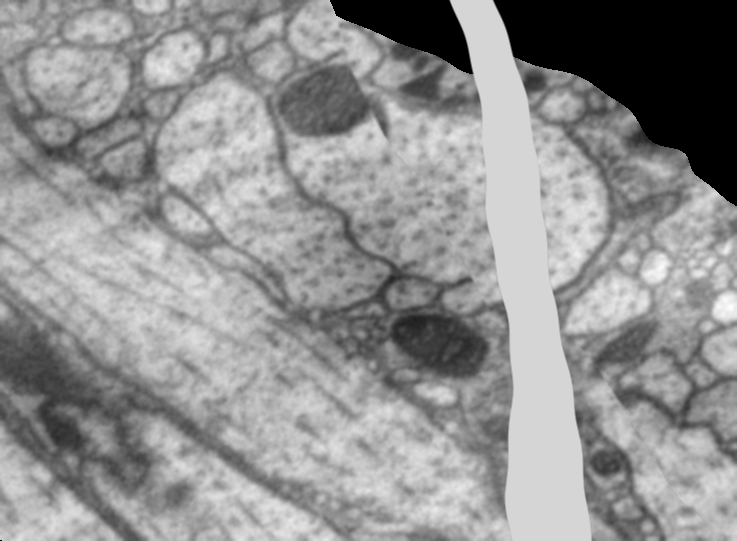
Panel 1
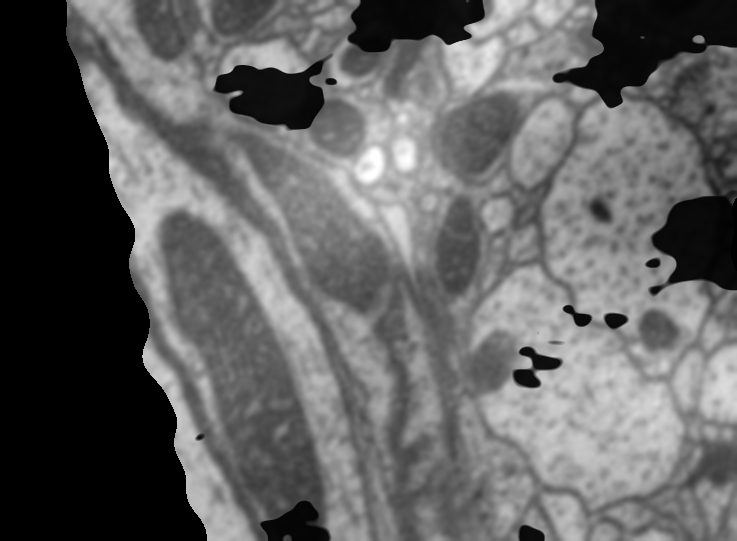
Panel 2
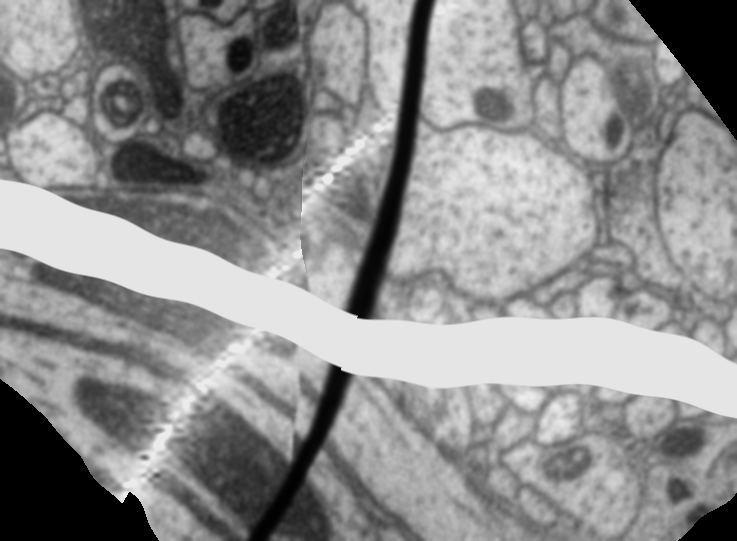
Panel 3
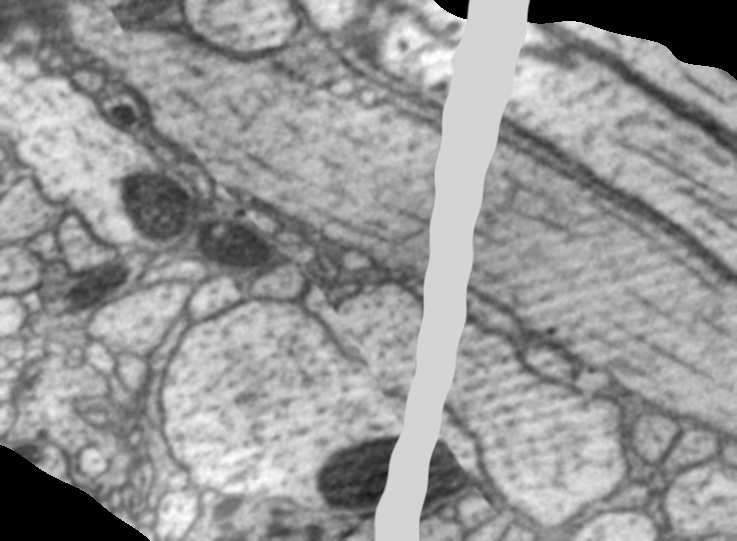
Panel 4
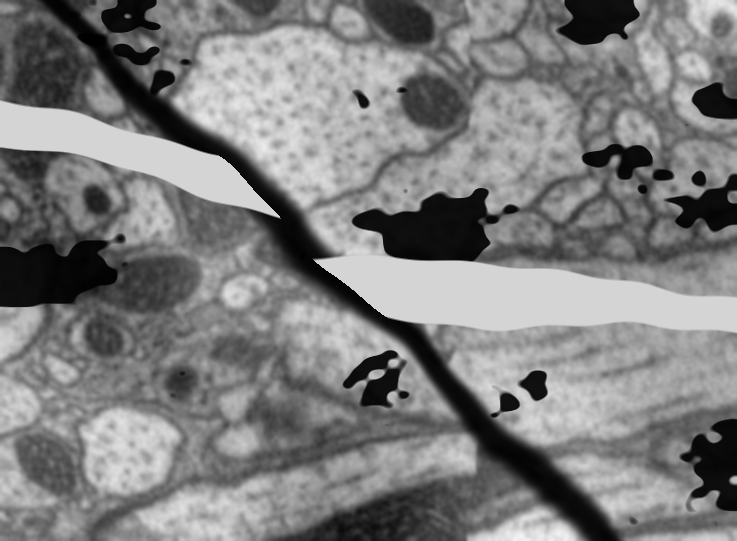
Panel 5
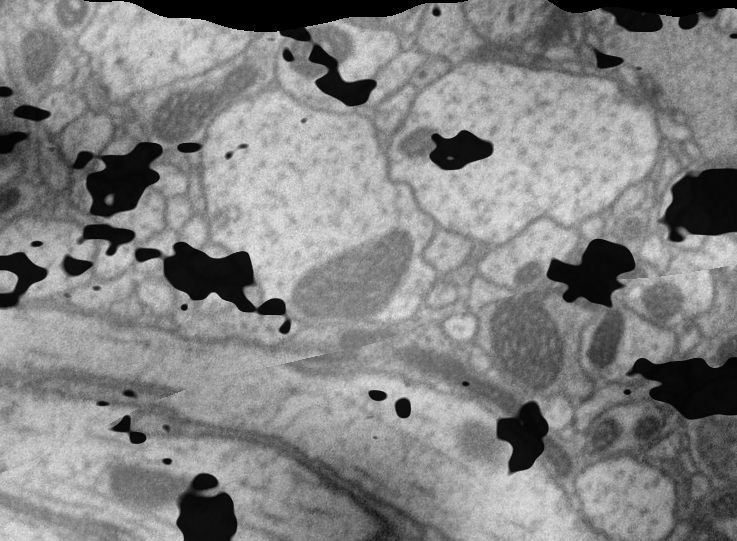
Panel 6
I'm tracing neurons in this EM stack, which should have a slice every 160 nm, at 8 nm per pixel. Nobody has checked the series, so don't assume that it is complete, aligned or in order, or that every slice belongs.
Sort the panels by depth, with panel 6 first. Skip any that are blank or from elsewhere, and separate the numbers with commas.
6, 3, 2, 5, 1, 4

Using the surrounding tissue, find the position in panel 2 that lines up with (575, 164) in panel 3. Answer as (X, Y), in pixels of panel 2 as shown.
(694, 407)

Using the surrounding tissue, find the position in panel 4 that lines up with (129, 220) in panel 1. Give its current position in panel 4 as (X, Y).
(623, 375)

